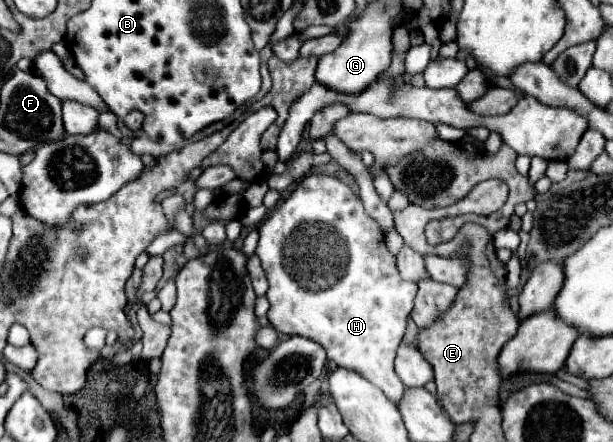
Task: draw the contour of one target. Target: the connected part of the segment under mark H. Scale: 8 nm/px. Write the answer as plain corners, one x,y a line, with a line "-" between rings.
310,173
306,175
298,185
296,189
284,199
280,201
270,213
268,217
264,219
264,223
258,227
258,233
260,233
260,241
258,241
258,247
256,247
256,255
260,257
262,261
262,269
268,277
268,301
270,301
270,311
268,311
268,319
272,323
272,327
278,331
278,333
284,333
284,335
302,335
302,337
310,337
314,341
318,341
320,345
324,345
326,349
326,355
328,355
328,361
334,361
336,365
342,365
346,369
356,369
358,373
362,373
370,383
374,383
376,387
380,387
384,391
384,395
390,399
390,401
398,401
404,393
404,385
402,381
398,379
398,375
394,373
394,357
396,357
396,349
402,341
402,335
406,331
406,319
412,311
412,301
416,297
416,289
418,285
410,283
410,281
402,281
398,269
396,269
396,259
388,253
386,245
384,245
384,235
382,231
378,229
376,221
372,221
366,213
364,213
364,205
362,201
352,193
352,189
348,185
344,185
340,179
336,177
330,177
330,175
318,175
318,173

